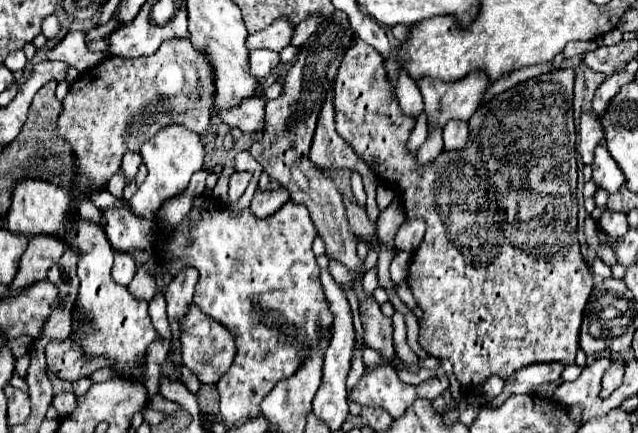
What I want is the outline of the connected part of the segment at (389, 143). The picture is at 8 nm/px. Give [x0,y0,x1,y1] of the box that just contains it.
[333,38,593,394]

